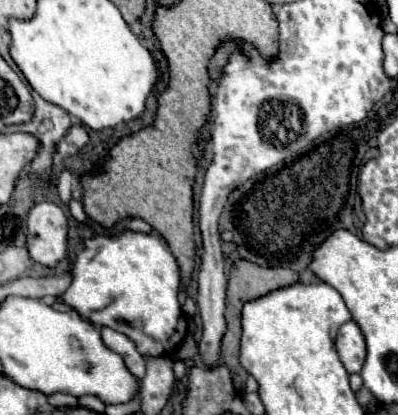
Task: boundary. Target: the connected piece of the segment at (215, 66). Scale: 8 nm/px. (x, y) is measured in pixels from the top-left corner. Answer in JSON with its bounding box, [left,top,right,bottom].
[210,41,240,81]

